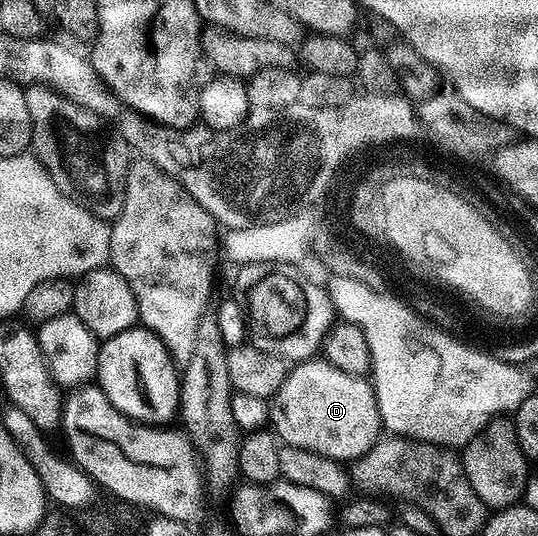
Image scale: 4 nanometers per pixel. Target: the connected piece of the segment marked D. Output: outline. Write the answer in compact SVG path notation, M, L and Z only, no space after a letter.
M324 360L298 362L286 373L283 384L273 393L270 401L269 421L272 433L284 445L306 449L318 453L321 457L333 458L340 464L348 464L354 458L363 456L383 434L372 381L365 376L356 378L347 372L339 372L339 368Z

